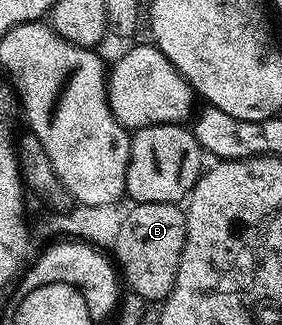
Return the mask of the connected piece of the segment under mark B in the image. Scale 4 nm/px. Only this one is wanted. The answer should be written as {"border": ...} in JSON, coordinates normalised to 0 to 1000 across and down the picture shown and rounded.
{"border":[[[578,622],[475,625],[454,643],[408,754],[408,812],[440,871],[443,862],[457,871],[454,895],[493,905],[521,929],[582,926],[621,880],[621,843],[635,831],[635,794],[652,754],[652,637]]]}

